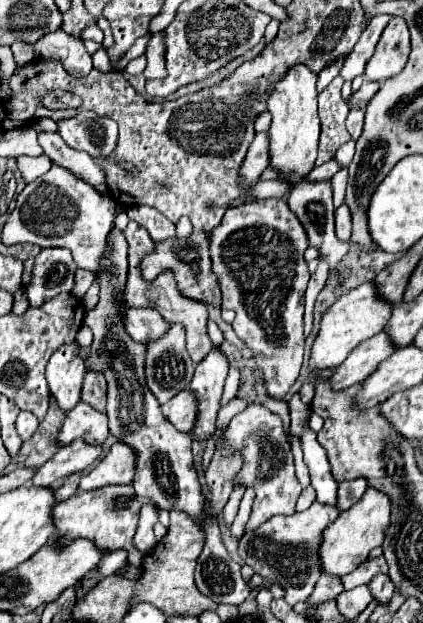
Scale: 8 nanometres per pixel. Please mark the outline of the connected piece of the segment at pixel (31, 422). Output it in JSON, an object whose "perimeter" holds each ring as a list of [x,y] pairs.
{"perimeter":[[[20,412],[18,418],[16,418],[16,432],[22,440],[28,440],[32,438],[32,434],[36,432],[38,428],[38,420],[32,412]]]}

